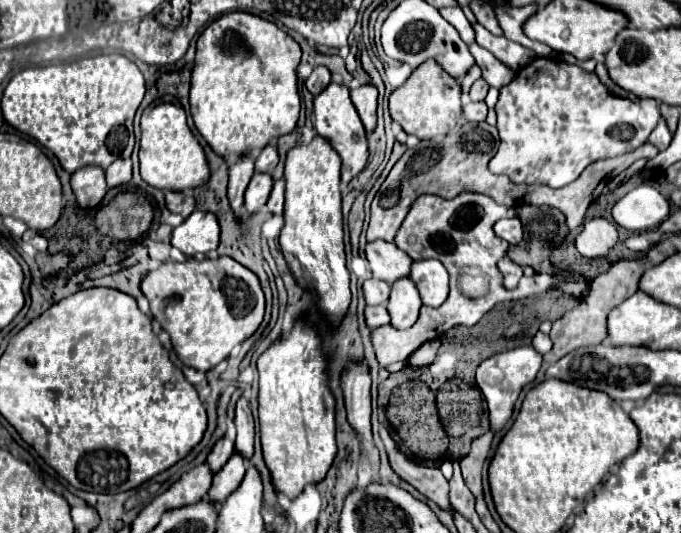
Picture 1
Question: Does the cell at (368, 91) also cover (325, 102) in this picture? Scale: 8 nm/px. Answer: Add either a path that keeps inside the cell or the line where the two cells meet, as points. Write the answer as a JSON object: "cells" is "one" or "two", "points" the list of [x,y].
{"cells":"two","points":[[350,89],[351,100],[353,101],[355,108],[357,109],[361,122],[365,127],[366,133],[368,133]]}

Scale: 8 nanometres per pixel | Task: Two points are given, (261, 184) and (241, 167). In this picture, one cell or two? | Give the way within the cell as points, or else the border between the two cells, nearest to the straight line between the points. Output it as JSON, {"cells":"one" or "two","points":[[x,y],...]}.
{"cells":"two","points":[[246,216],[244,211],[244,195],[247,191],[249,182],[252,180],[252,177],[254,176],[254,172]]}

